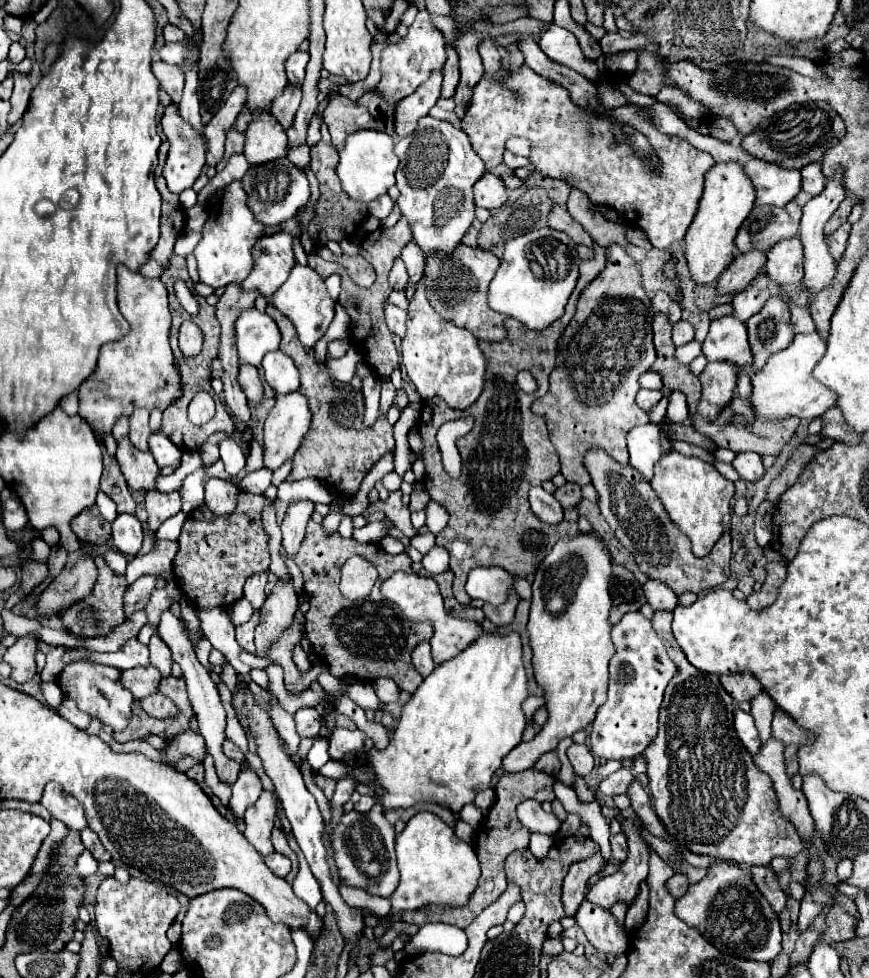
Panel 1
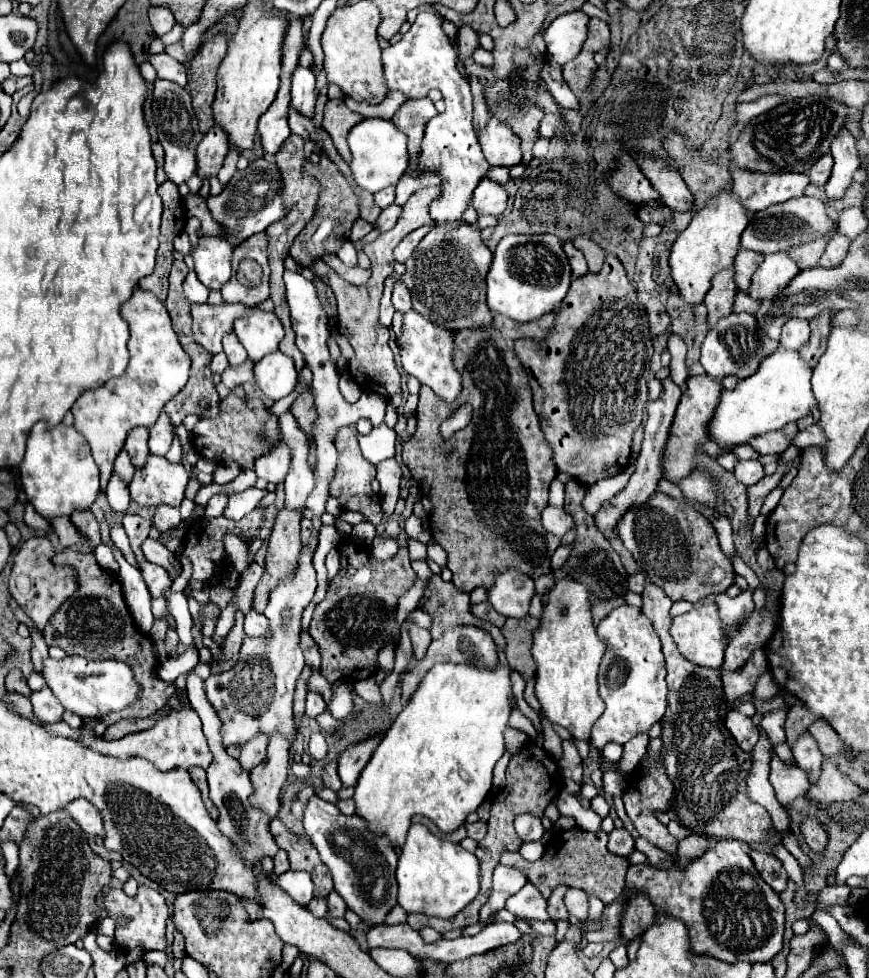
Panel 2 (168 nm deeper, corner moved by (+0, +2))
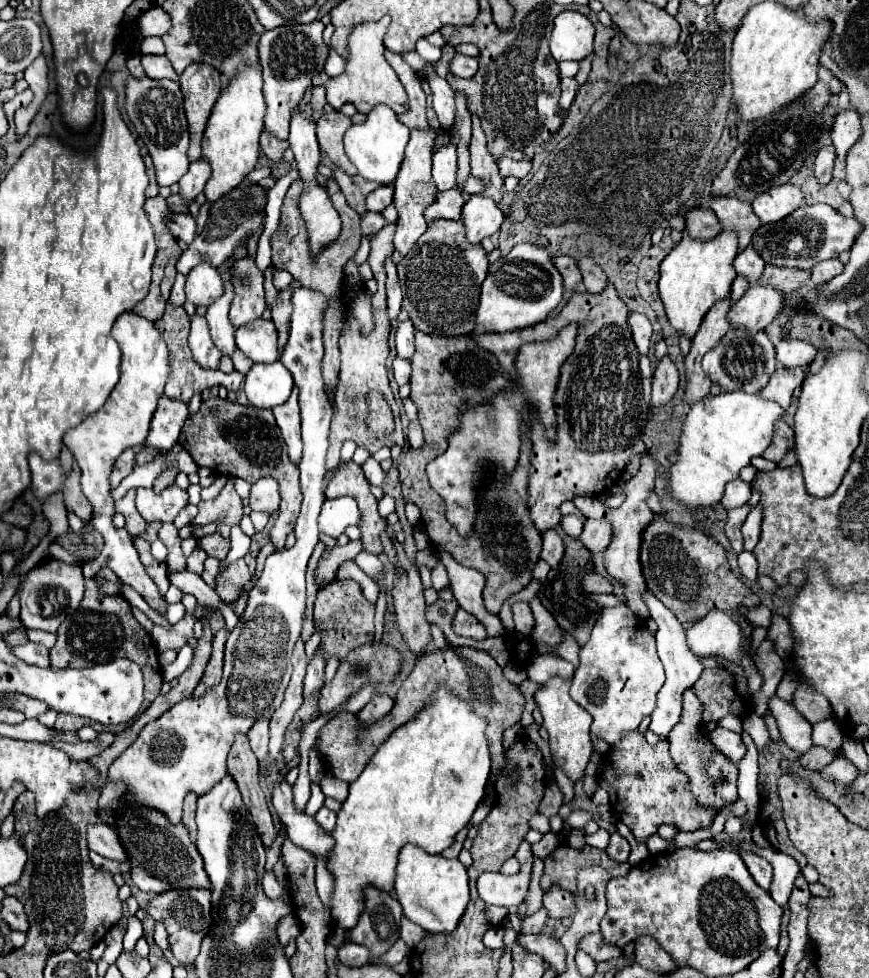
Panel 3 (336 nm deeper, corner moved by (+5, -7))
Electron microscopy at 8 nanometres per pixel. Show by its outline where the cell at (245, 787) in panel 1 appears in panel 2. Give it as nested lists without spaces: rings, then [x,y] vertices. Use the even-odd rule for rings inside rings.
[[[255,735],[253,739],[249,739],[249,743],[241,745],[241,755],[239,755],[239,763],[243,765],[243,769],[251,771],[253,767],[257,767],[257,763],[261,763],[265,759],[267,753],[267,735]]]

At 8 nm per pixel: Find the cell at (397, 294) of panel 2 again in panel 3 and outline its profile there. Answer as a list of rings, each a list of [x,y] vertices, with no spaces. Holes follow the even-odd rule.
[[[398,320],[396,324],[396,352],[400,358],[410,358],[414,352],[414,328],[410,320]]]

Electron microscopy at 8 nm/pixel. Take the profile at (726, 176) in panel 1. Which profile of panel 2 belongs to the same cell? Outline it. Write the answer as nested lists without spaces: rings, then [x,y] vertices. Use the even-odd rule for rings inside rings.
[[[721,191],[703,209],[699,209],[689,227],[683,233],[679,233],[677,241],[671,247],[669,265],[671,265],[671,277],[685,303],[693,307],[703,303],[703,297],[711,287],[713,275],[733,267],[733,259],[741,249],[741,233],[749,223],[749,217],[745,213],[747,211],[737,199],[737,195]]]

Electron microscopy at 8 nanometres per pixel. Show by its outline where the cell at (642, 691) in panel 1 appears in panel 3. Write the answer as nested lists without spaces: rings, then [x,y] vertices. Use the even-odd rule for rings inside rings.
[[[626,604],[616,608],[604,608],[600,618],[592,628],[592,638],[580,648],[580,666],[574,672],[570,696],[586,708],[594,722],[592,722],[592,738],[604,740],[610,746],[622,740],[622,734],[628,730],[636,730],[646,716],[652,716],[656,710],[656,694],[664,684],[664,668],[656,654],[656,638],[648,632],[646,622],[636,618]]]

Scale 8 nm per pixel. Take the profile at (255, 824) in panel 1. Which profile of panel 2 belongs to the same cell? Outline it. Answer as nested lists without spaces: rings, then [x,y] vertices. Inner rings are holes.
[[[273,735],[273,739],[269,739],[267,757],[251,771],[251,783],[255,787],[251,803],[269,817],[275,817],[279,811],[281,787],[285,785],[289,773],[291,745],[293,743],[289,743],[289,739]]]

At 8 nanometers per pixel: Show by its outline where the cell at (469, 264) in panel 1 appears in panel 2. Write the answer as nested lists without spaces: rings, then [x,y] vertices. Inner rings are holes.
[[[465,221],[457,223],[457,227],[433,227],[417,245],[411,259],[405,263],[405,273],[401,275],[401,281],[413,295],[413,309],[419,315],[425,315],[429,321],[437,323],[439,327],[445,327],[449,331],[459,329],[475,329],[475,327],[487,327],[493,319],[487,301],[485,301],[485,277],[491,267],[493,253],[481,239],[481,229],[477,225],[469,225]]]

